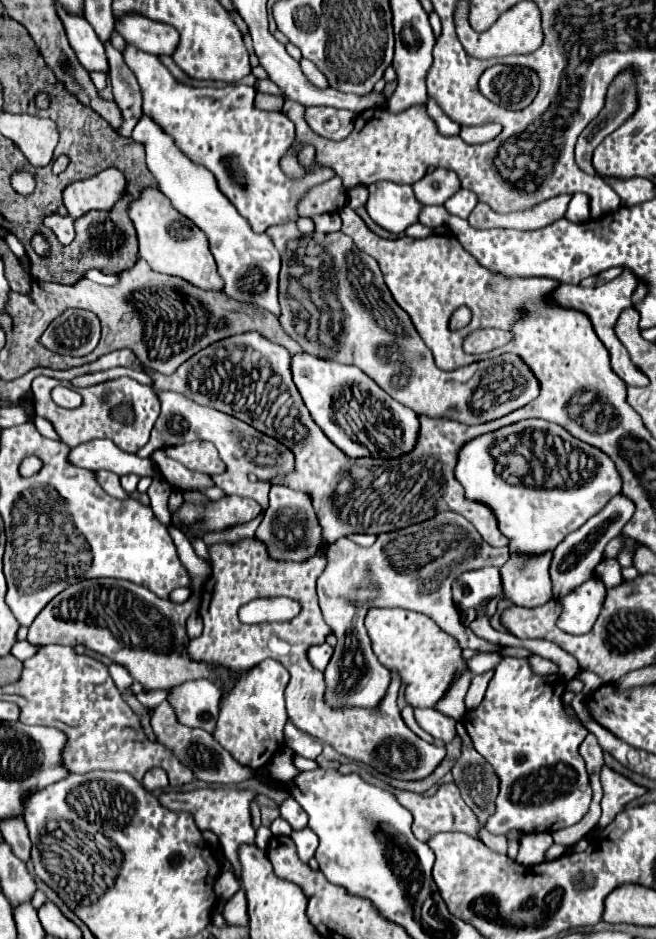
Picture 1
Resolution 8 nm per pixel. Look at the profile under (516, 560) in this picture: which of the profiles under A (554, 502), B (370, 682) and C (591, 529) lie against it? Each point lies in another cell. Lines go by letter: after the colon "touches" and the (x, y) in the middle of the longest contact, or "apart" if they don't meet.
A: touches (530, 555)
B: touches (505, 561)
C: touches (549, 574)

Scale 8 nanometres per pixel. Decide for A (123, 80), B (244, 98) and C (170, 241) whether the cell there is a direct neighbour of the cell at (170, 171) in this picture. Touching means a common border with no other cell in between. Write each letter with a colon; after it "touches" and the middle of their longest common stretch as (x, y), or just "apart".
A: touches (135, 124)
B: touches (208, 169)
C: touches (198, 229)

